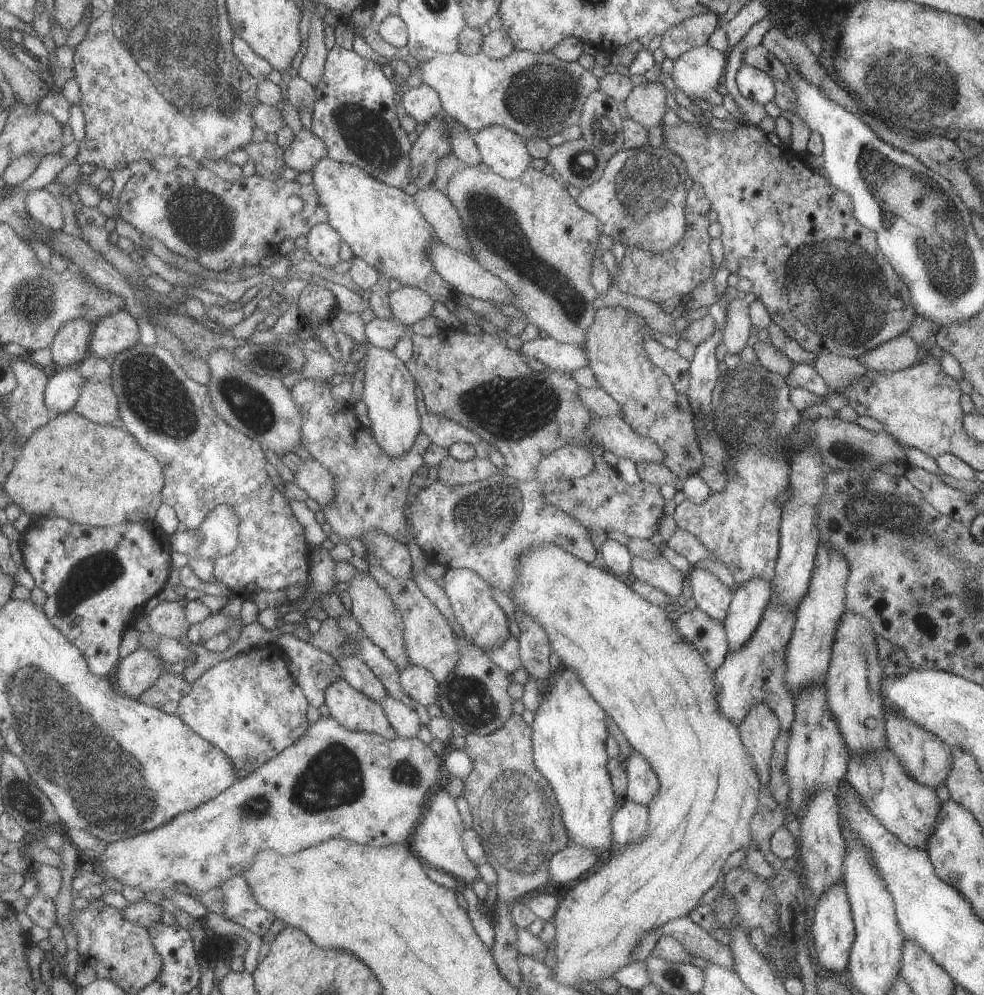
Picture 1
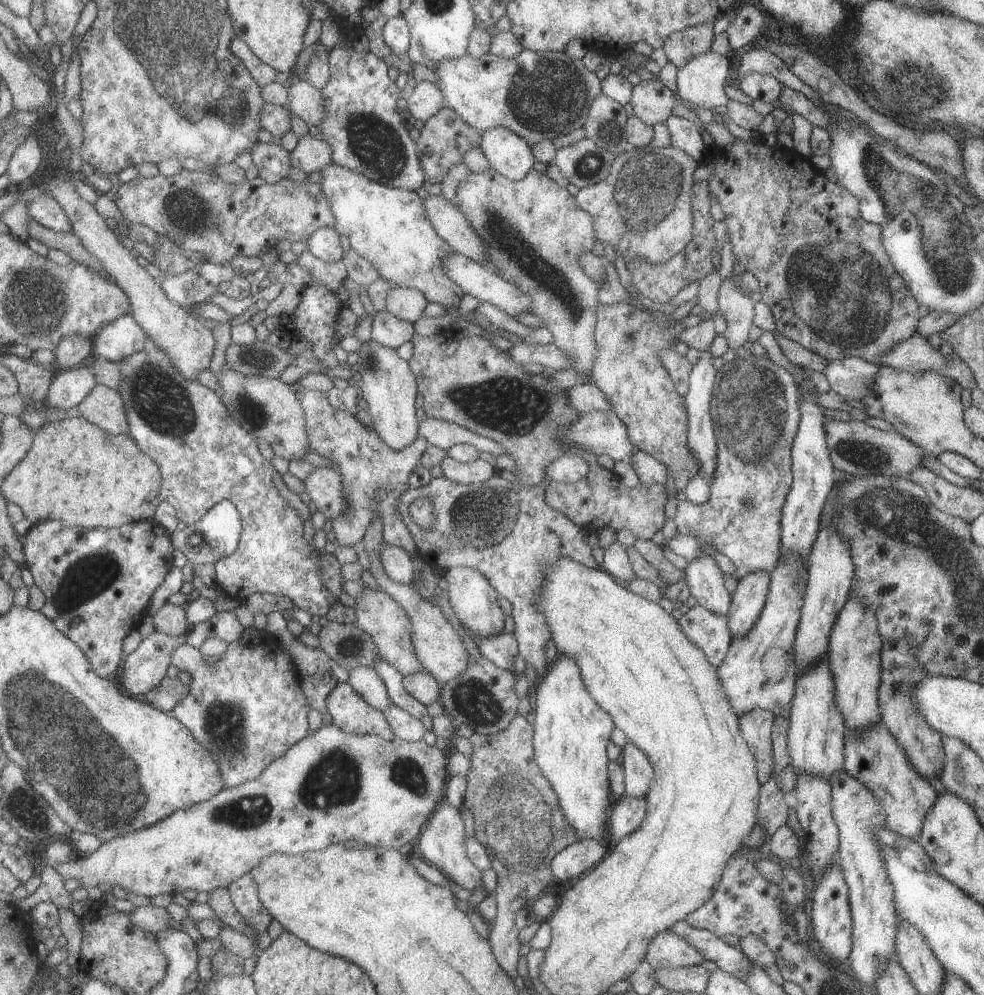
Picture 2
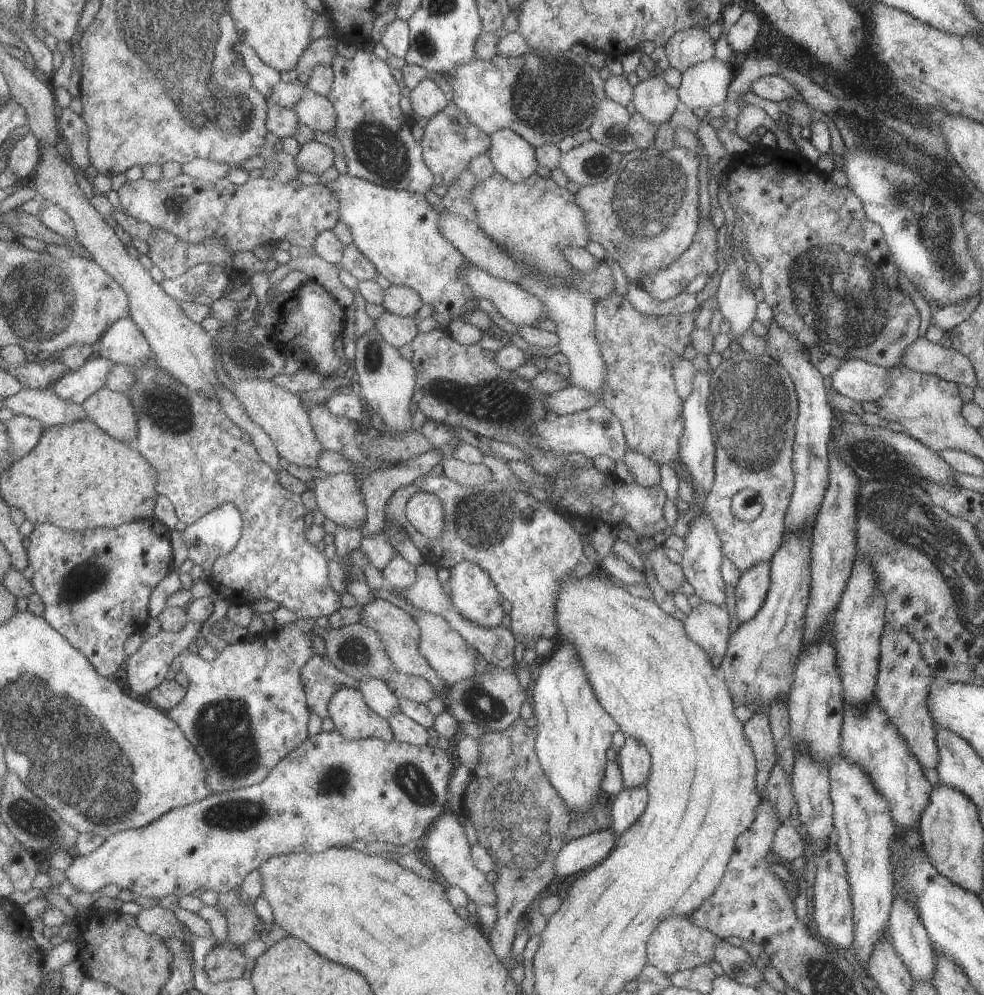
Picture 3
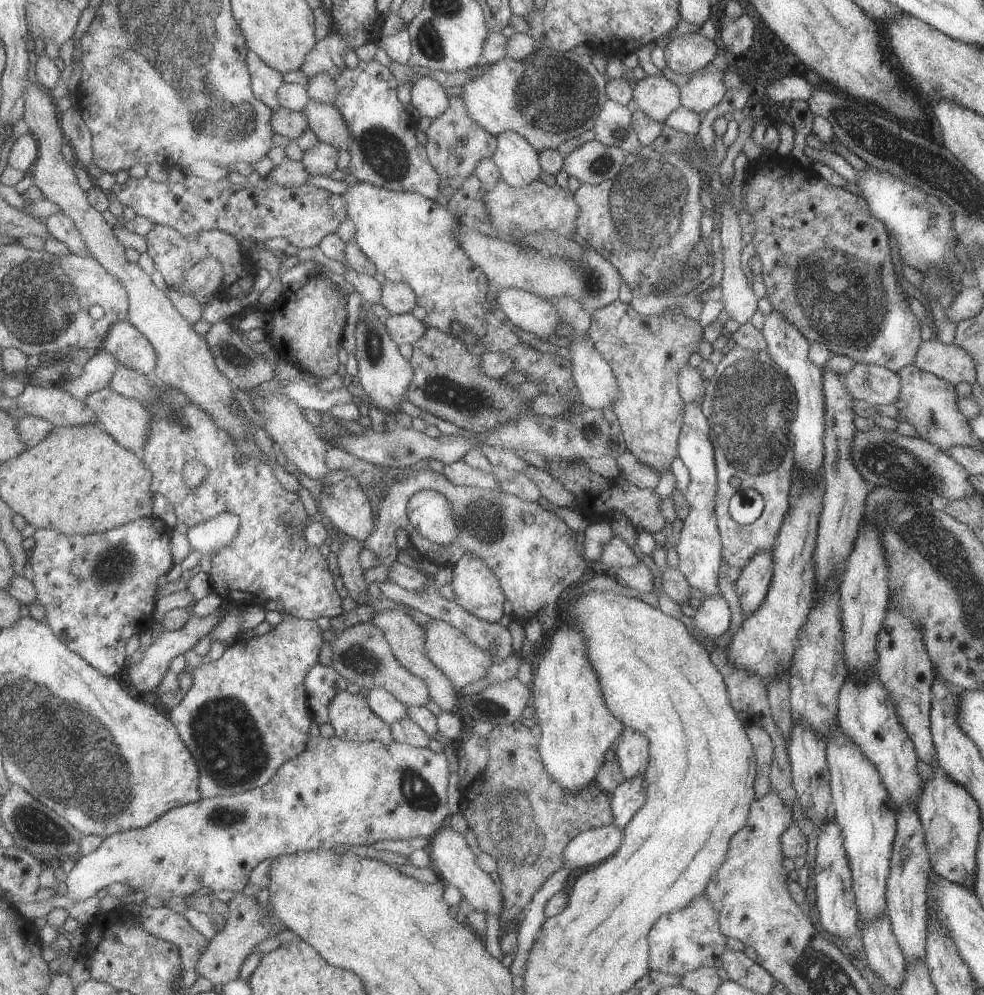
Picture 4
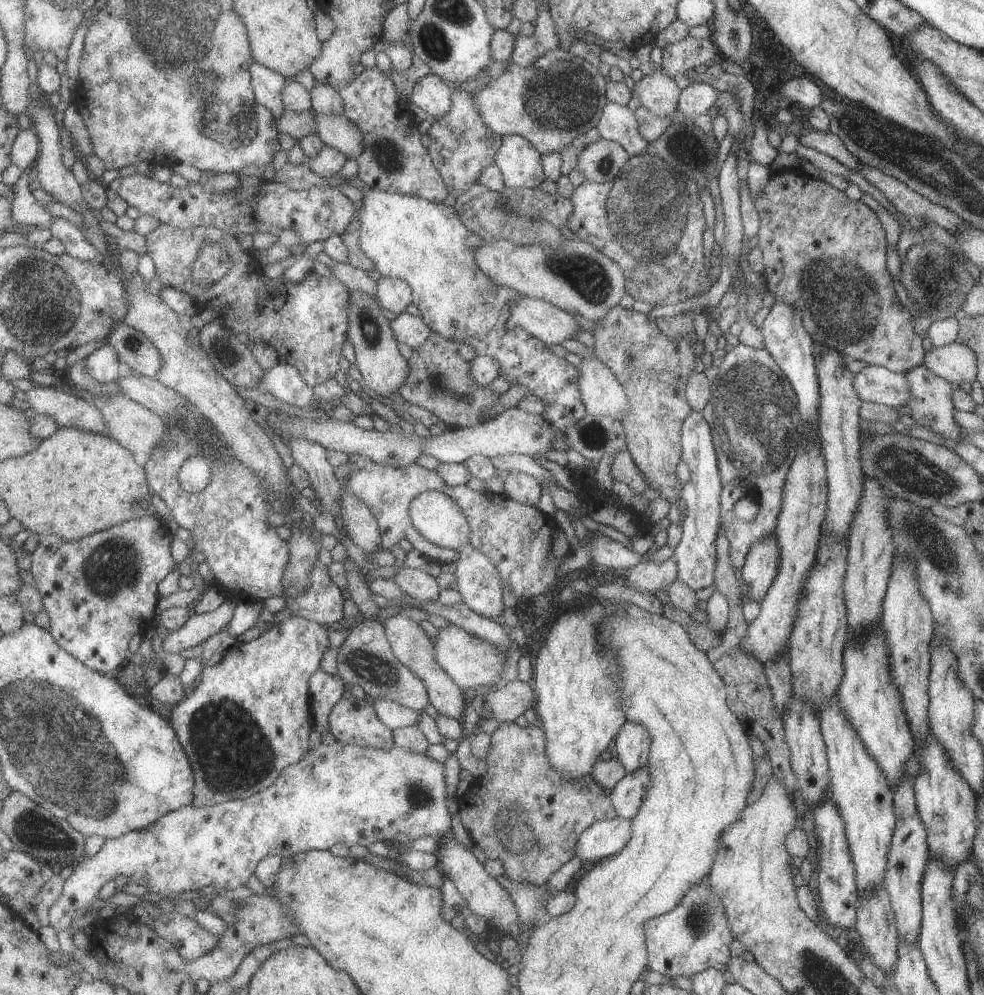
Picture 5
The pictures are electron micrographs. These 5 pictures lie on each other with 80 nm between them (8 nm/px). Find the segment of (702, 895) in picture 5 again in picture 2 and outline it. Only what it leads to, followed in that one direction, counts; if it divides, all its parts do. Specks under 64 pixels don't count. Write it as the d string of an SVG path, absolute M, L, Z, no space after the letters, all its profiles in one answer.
M672 929L656 933L645 956L645 961L655 969L691 967L704 960L707 960L704 953Z

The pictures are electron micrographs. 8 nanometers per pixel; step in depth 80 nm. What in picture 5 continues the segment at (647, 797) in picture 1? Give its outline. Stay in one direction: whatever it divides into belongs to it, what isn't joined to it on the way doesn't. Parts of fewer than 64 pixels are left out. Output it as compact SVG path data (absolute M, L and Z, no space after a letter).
M626 721L613 740L613 753L622 761L627 772L649 766L650 731L636 721Z

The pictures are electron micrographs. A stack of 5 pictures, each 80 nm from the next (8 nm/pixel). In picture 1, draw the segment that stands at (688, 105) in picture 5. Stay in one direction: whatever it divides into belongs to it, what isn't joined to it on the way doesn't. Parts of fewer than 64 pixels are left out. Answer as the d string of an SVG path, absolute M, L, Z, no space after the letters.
M704 45L685 52L673 61L672 78L690 99L707 100L716 107L722 107L723 95L716 86L723 83L728 52L720 52Z

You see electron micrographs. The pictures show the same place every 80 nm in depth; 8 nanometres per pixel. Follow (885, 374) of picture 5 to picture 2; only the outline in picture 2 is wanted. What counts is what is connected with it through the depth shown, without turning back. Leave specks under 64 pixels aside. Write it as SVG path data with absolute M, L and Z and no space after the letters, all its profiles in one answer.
M846 357L830 361L823 373L834 392L847 400L864 400L875 385L880 367L860 357Z

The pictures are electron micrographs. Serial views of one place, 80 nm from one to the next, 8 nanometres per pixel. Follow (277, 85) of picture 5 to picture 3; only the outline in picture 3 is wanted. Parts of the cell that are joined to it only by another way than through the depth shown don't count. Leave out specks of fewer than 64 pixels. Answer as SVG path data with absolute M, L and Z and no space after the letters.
M240 42L235 46L237 53L243 58L244 64L252 77L254 88L266 99L272 92L272 87L281 81L281 72L264 64L262 59L246 43Z

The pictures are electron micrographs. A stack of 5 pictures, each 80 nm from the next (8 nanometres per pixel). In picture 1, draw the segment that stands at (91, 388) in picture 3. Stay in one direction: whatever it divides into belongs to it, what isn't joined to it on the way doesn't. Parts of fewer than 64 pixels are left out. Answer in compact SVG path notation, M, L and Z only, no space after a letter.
M61 368L48 381L45 402L52 416L72 412L81 395L83 384L88 381L74 368Z

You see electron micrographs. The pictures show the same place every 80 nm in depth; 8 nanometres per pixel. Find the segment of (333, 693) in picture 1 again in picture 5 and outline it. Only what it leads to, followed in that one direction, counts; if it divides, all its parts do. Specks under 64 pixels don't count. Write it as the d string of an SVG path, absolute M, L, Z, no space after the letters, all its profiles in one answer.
M351 694L342 696L329 714L335 740L345 745L371 746L385 751L394 748L393 730L378 718L373 703L368 698L358 700Z

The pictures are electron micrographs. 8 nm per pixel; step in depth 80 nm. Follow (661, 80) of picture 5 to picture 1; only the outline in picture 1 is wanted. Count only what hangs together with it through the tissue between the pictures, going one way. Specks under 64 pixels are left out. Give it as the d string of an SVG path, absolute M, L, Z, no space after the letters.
M650 81L632 89L624 101L627 112L636 122L649 129L660 125L667 113L668 89L660 81Z

